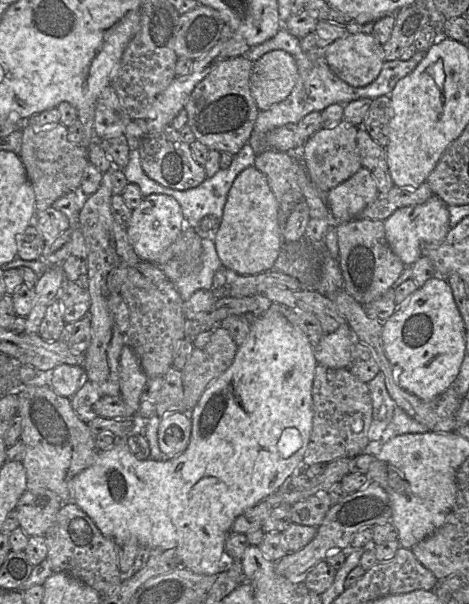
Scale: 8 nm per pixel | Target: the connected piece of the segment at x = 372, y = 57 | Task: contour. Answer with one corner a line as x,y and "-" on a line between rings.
370,32
348,33
323,50
331,70
347,84
362,87
372,83
380,74
385,62
382,44

